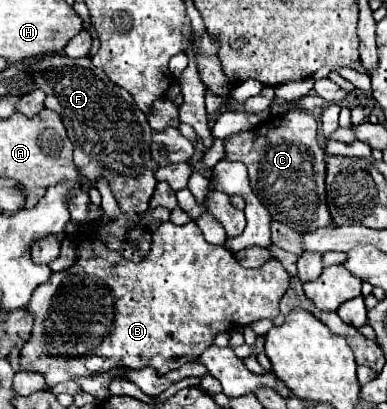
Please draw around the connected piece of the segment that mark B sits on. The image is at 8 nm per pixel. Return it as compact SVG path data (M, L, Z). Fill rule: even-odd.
M162 222L158 226L158 230L152 234L152 248L150 248L148 256L142 262L138 262L138 264L128 262L126 258L122 258L120 252L108 252L106 244L98 240L98 224L86 224L84 238L80 240L80 246L78 246L78 260L76 260L76 264L72 268L68 268L68 270L54 272L50 276L50 282L44 282L38 290L34 290L34 294L30 298L28 310L34 316L34 328L32 328L30 340L20 350L20 368L24 372L38 372L38 374L42 374L46 378L46 388L52 388L52 386L56 386L60 382L66 382L66 380L74 380L78 376L102 374L102 372L106 372L110 368L116 368L116 366L126 366L126 368L152 366L154 370L158 370L158 374L166 374L166 372L176 370L176 368L184 366L186 362L198 358L198 354L202 354L206 348L210 348L214 344L216 334L220 334L224 330L244 328L244 326L248 326L248 324L252 324L256 320L262 320L262 318L270 318L270 320L276 318L278 316L278 302L284 296L284 292L288 290L288 286L290 286L290 276L288 276L288 272L282 268L282 264L278 260L270 260L270 262L266 262L258 270L242 268L240 262L234 258L234 254L230 250L226 250L226 246L208 244L204 240L202 230L198 228L196 222L188 222L184 226L176 226L172 222Z

